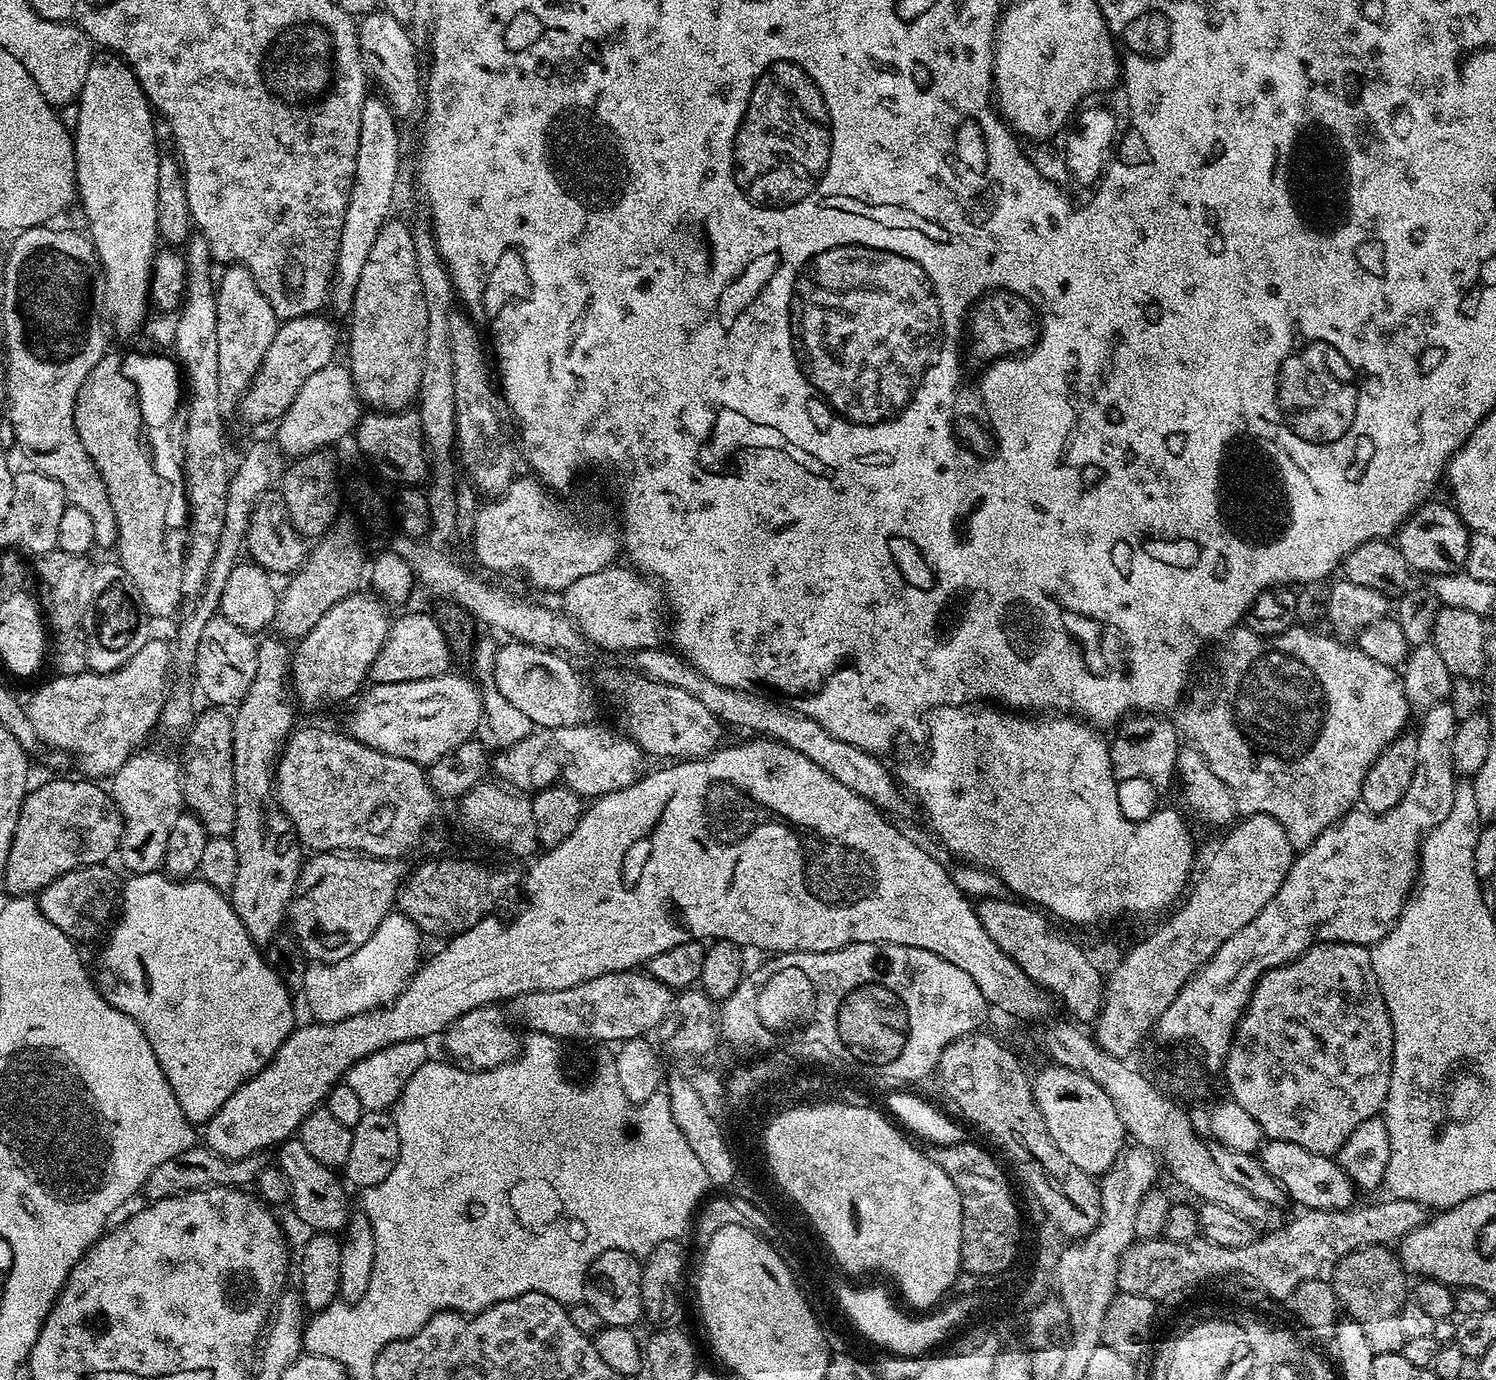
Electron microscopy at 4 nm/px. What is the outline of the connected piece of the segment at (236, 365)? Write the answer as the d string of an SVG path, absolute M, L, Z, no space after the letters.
M228 266L224 277L219 277L216 294L218 318L218 386L225 401L235 401L252 384L256 372L266 358L266 350L274 342L278 321L270 302L262 294L258 282L248 268Z

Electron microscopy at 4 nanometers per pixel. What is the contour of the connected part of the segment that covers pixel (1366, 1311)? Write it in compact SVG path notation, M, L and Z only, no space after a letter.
M1383 1244L1366 1246L1331 1265L1331 1272L1330 1283L1343 1315L1362 1326L1362 1334L1366 1334L1373 1353L1401 1351L1405 1339L1400 1315L1402 1306L1410 1300L1410 1276L1404 1271L1399 1255Z

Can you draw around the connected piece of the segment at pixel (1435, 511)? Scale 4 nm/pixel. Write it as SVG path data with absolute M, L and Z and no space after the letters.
M1425 502L1400 525L1398 547L1413 573L1459 572L1466 562L1470 529L1451 503Z

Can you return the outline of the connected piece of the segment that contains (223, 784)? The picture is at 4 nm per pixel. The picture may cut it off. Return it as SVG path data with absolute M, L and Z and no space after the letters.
M219 706L205 709L186 732L188 749L182 755L182 794L187 811L200 819L209 836L231 836L236 825L233 717Z

